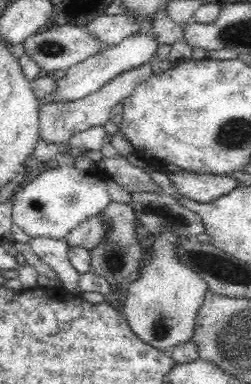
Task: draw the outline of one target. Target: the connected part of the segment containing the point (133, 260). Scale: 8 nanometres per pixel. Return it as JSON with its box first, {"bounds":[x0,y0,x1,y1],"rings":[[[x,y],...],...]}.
{"bounds":[89,200,144,289],"rings":[[[110,200],[101,214],[111,223],[107,236],[95,248],[89,250],[91,255],[91,272],[103,277],[110,286],[121,289],[131,280],[134,273],[140,271],[140,261],[144,259],[142,244],[138,242],[137,218],[126,203]]]}

